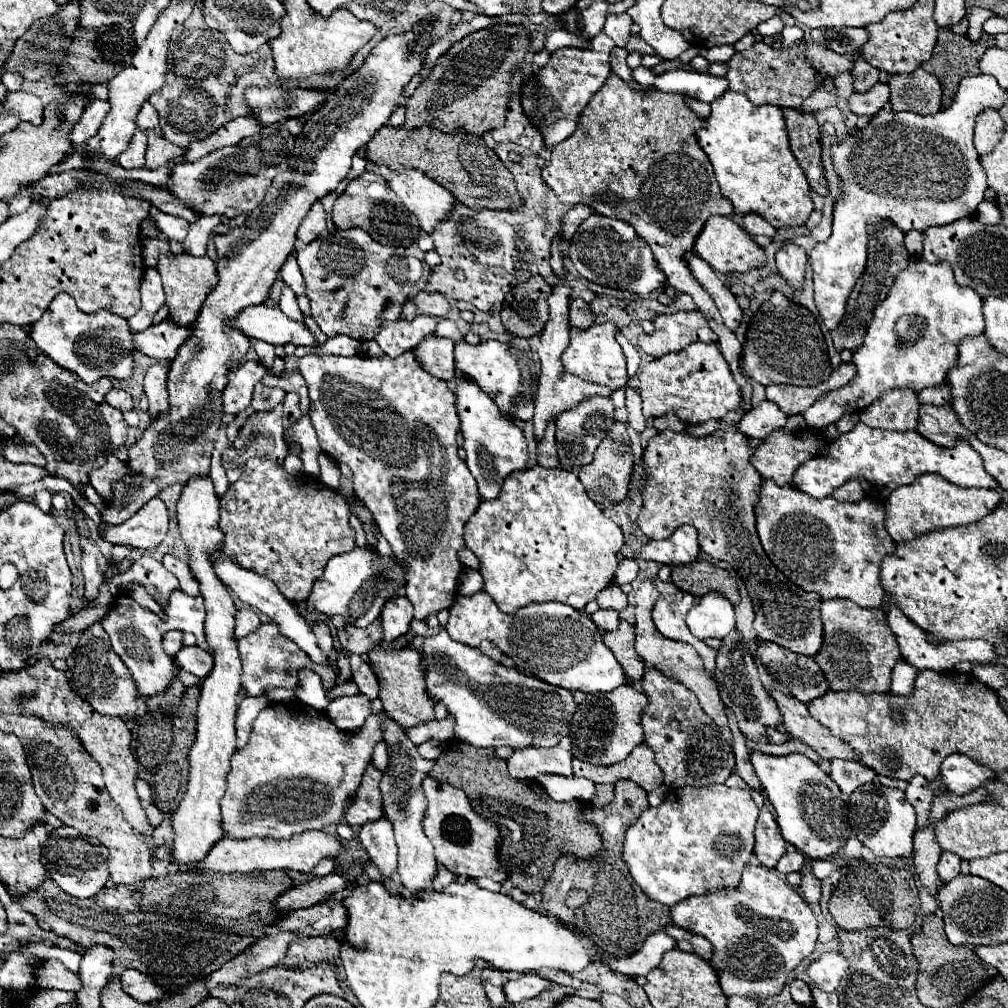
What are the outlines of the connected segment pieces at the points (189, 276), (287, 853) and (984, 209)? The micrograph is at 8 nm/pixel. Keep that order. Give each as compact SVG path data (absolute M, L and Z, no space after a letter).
M181 253L181 255L173 255L173 257L159 257L157 263L157 271L163 277L163 289L167 295L167 307L169 313L173 317L173 321L181 321L181 325L191 325L209 293L209 289L213 289L213 285L217 283L215 277L215 263L205 255L205 257L193 257L189 253Z
M303 831L293 835L291 839L271 839L271 837L251 837L251 839L231 839L223 837L213 845L211 853L197 865L199 869L213 869L221 873L251 873L251 871L267 871L267 869L293 869L309 873L321 859L339 857L345 851L343 841L337 835L329 835L325 831Z
M983 201L979 207L977 207L977 213L975 213L975 219L981 221L983 225L997 225L1001 219L1001 213L997 209L995 203L989 203L989 201Z

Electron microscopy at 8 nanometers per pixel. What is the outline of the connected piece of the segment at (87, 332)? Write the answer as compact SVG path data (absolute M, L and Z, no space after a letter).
M59 293L41 319L31 325L31 337L39 351L51 357L57 365L77 373L85 383L95 383L101 377L131 379L135 371L133 335L135 333L125 317L111 313L109 309L83 313L67 293Z

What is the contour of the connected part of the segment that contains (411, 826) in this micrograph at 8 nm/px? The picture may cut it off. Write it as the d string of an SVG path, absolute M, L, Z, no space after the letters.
M395 721L385 723L383 739L389 745L387 747L389 765L381 779L381 795L383 795L383 813L393 825L395 841L399 847L397 873L401 875L401 883L409 889L411 895L421 895L423 891L427 891L431 887L431 883L437 875L437 861L433 855L433 845L427 839L427 835L423 833L423 825L421 825L425 805L427 805L423 789L421 789L421 781L431 771L433 761L427 761L417 753L417 747L405 737L405 731Z

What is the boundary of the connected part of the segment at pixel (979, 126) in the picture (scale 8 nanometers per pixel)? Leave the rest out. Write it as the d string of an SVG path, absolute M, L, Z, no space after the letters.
M983 109L975 119L975 149L979 155L993 149L993 145L1001 139L1003 121L997 109Z

